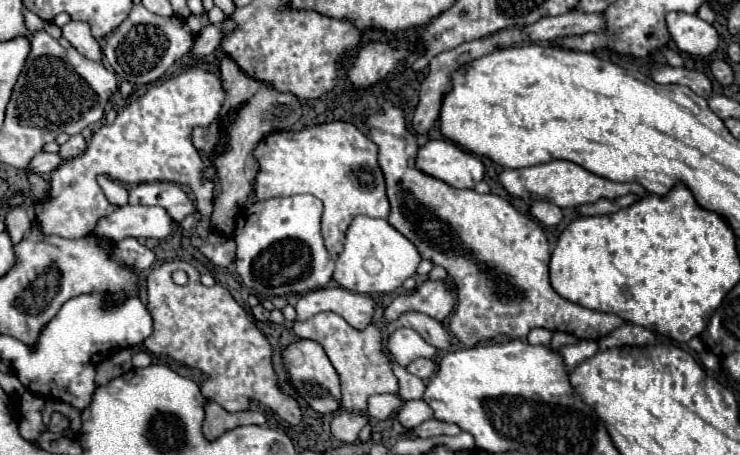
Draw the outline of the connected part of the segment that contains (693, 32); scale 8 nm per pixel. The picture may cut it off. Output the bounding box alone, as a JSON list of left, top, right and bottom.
[667,12,719,58]

